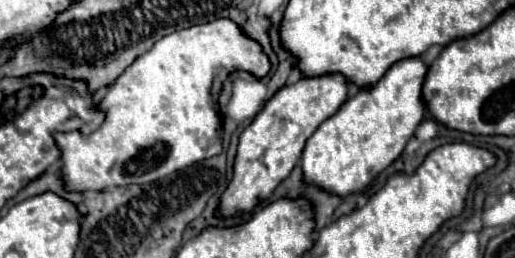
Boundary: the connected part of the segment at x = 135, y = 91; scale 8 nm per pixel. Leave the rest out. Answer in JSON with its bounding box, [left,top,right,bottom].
[57,18,269,192]

